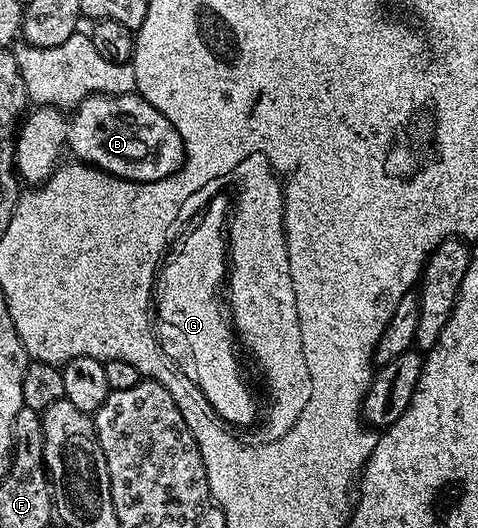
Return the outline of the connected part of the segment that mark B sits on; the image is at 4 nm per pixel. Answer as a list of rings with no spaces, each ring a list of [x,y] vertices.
[[[97,91],[71,110],[69,121],[64,117],[55,107],[36,107],[23,118],[16,134],[16,172],[21,182],[29,181],[27,184],[35,187],[47,181],[61,164],[60,156],[67,145],[77,162],[94,165],[103,173],[127,181],[166,179],[184,166],[180,132],[135,91],[113,97]]]

